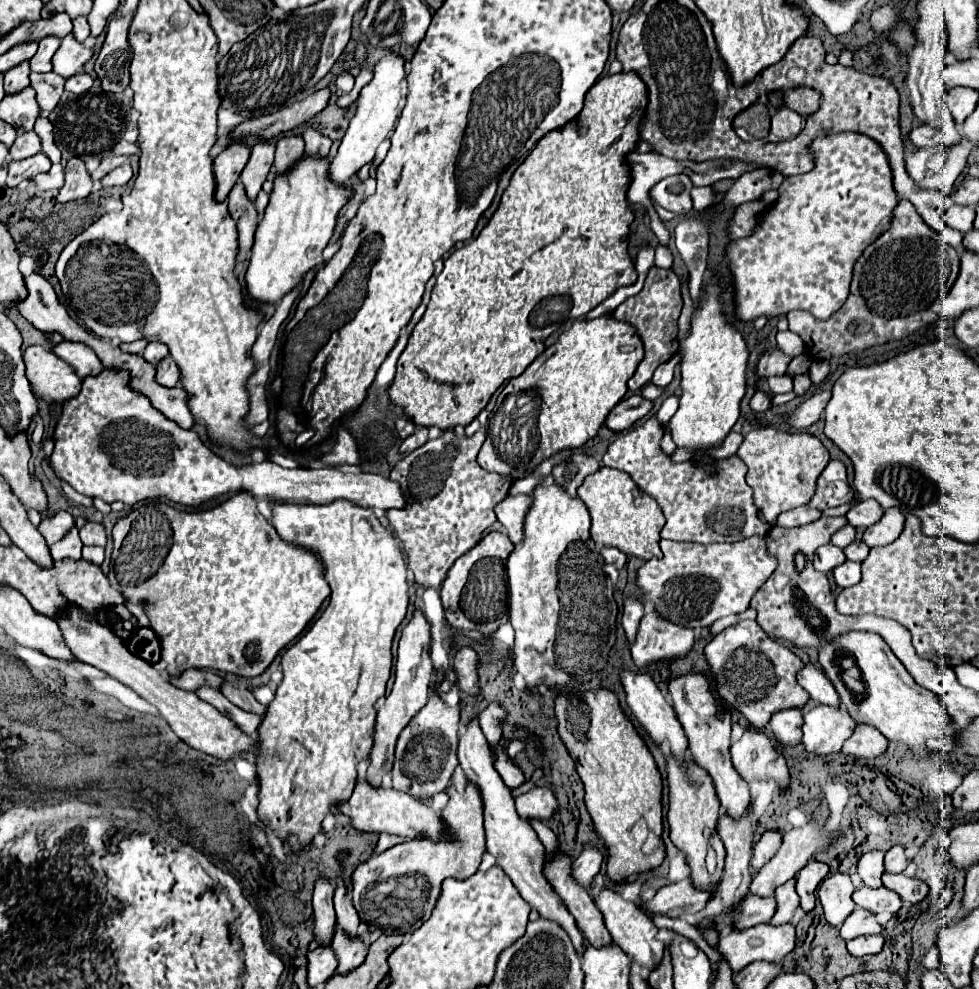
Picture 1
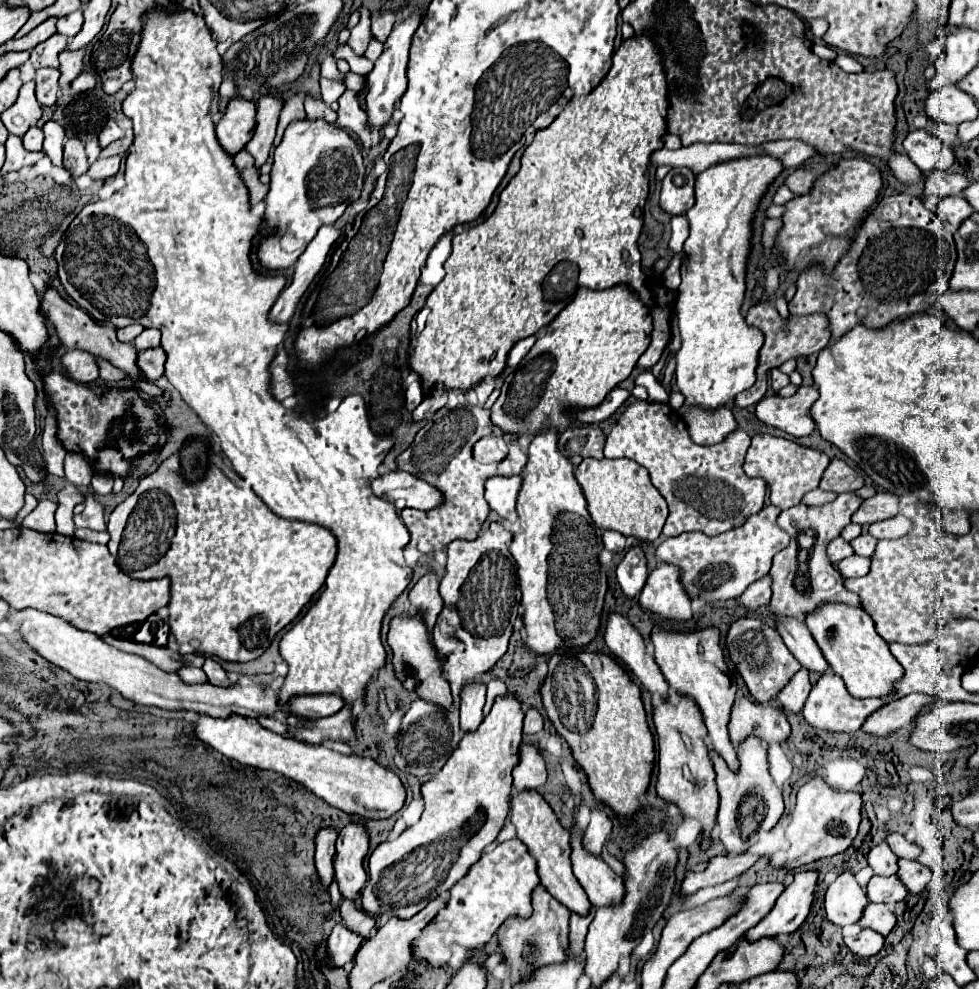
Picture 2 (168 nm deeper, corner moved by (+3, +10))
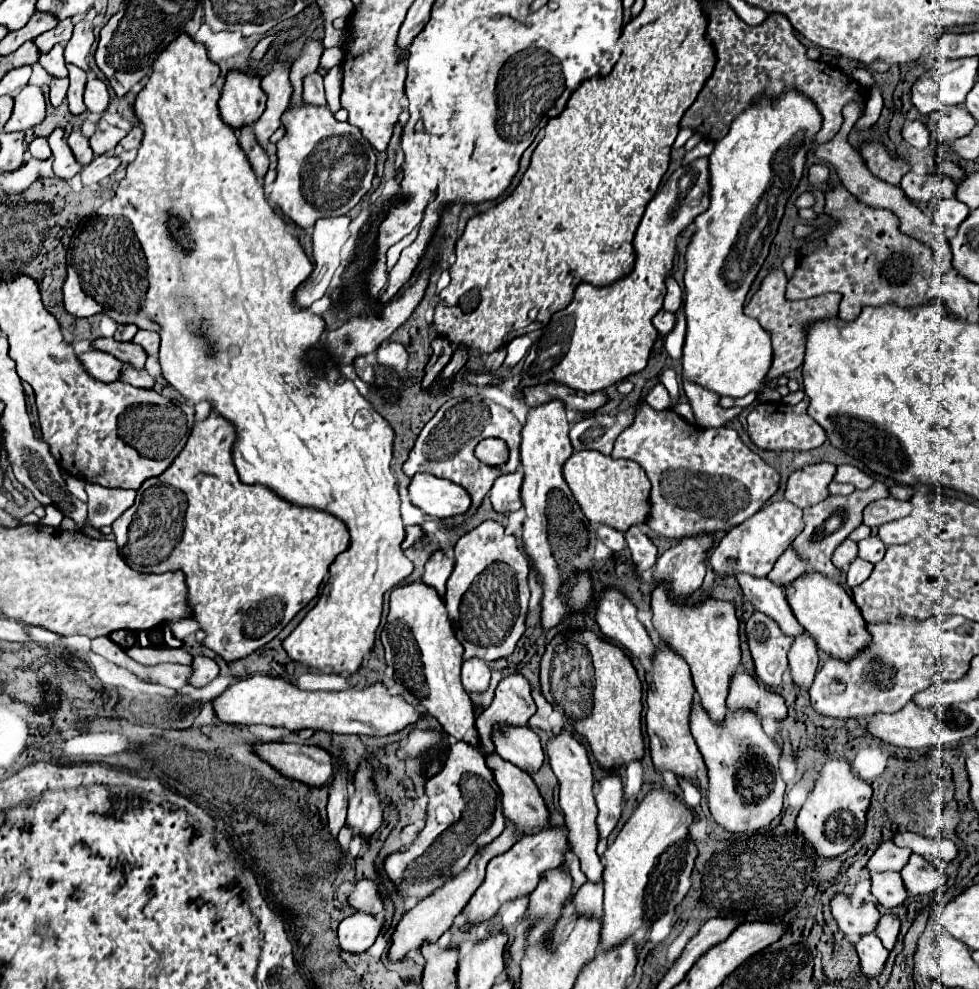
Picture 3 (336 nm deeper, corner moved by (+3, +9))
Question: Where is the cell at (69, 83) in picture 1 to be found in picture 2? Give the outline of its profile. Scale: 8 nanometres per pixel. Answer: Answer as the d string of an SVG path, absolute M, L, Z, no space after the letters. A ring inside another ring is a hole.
M82 72L74 82L72 82L72 90L76 94L82 94L82 92L90 92L96 88L96 78L88 72Z

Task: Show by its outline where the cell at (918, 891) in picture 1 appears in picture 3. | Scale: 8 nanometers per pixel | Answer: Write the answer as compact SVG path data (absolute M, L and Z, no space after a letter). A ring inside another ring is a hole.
M912 855L906 867L900 871L900 875L910 895L932 893L946 881L946 875L920 855Z

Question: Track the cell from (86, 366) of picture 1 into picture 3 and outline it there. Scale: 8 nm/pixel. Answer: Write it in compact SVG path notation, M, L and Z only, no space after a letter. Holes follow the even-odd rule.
M124 367L124 371L120 371L120 381L142 389L148 389L154 385L154 379L146 371L136 371L134 367Z

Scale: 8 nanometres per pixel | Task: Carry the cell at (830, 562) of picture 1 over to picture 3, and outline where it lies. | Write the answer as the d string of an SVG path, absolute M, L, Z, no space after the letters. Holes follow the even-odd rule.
M846 539L846 541L842 541L842 543L836 547L836 551L834 551L834 555L832 555L832 563L834 563L840 571L844 571L856 557L858 557L858 547L856 547L856 543L850 541L850 539Z

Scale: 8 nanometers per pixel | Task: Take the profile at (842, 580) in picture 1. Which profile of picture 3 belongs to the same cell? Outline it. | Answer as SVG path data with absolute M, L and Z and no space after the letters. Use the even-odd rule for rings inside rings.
M856 557L856 559L850 563L850 569L848 569L848 573L846 573L846 583L848 583L848 587L860 585L862 581L866 581L866 579L870 577L872 569L874 569L872 563Z

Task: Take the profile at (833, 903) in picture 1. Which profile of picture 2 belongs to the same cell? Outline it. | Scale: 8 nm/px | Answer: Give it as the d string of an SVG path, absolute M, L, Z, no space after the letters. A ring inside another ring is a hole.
M844 872L828 886L824 904L828 920L836 926L846 926L858 922L864 906L868 904L868 898L854 876L850 872Z

